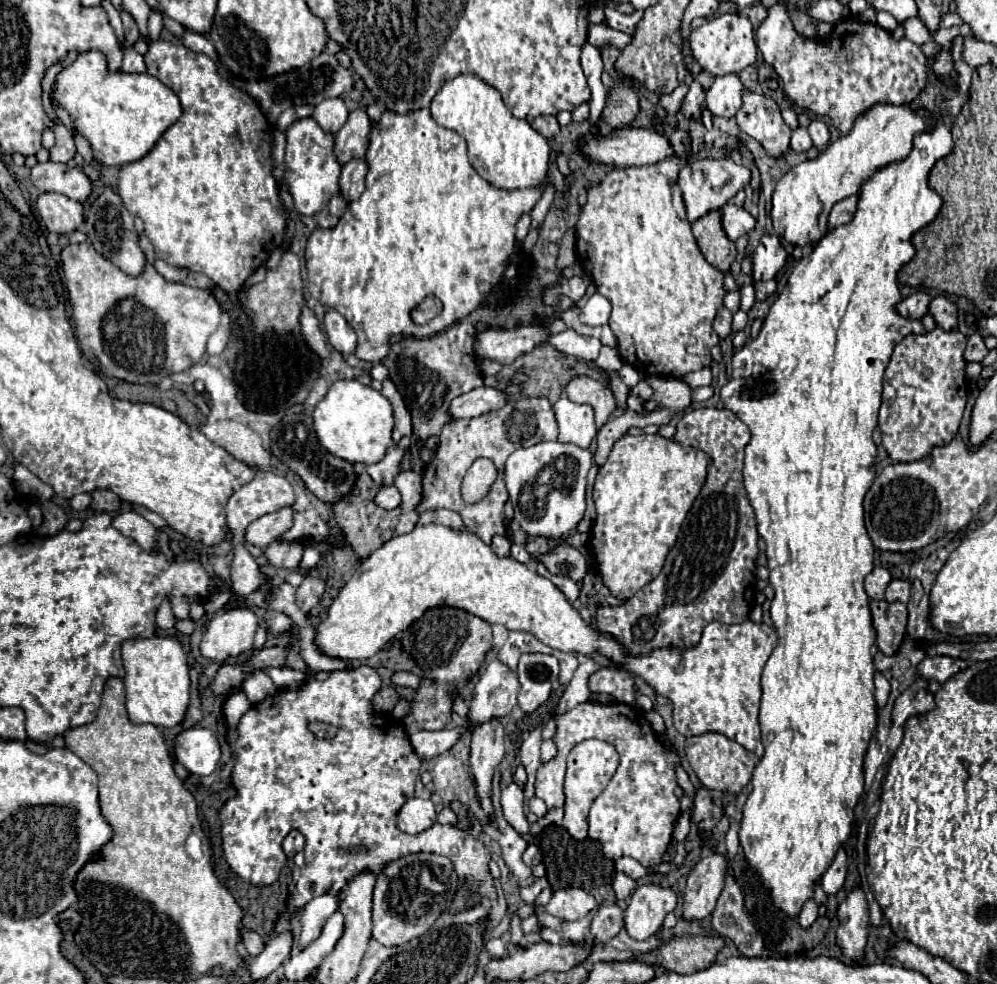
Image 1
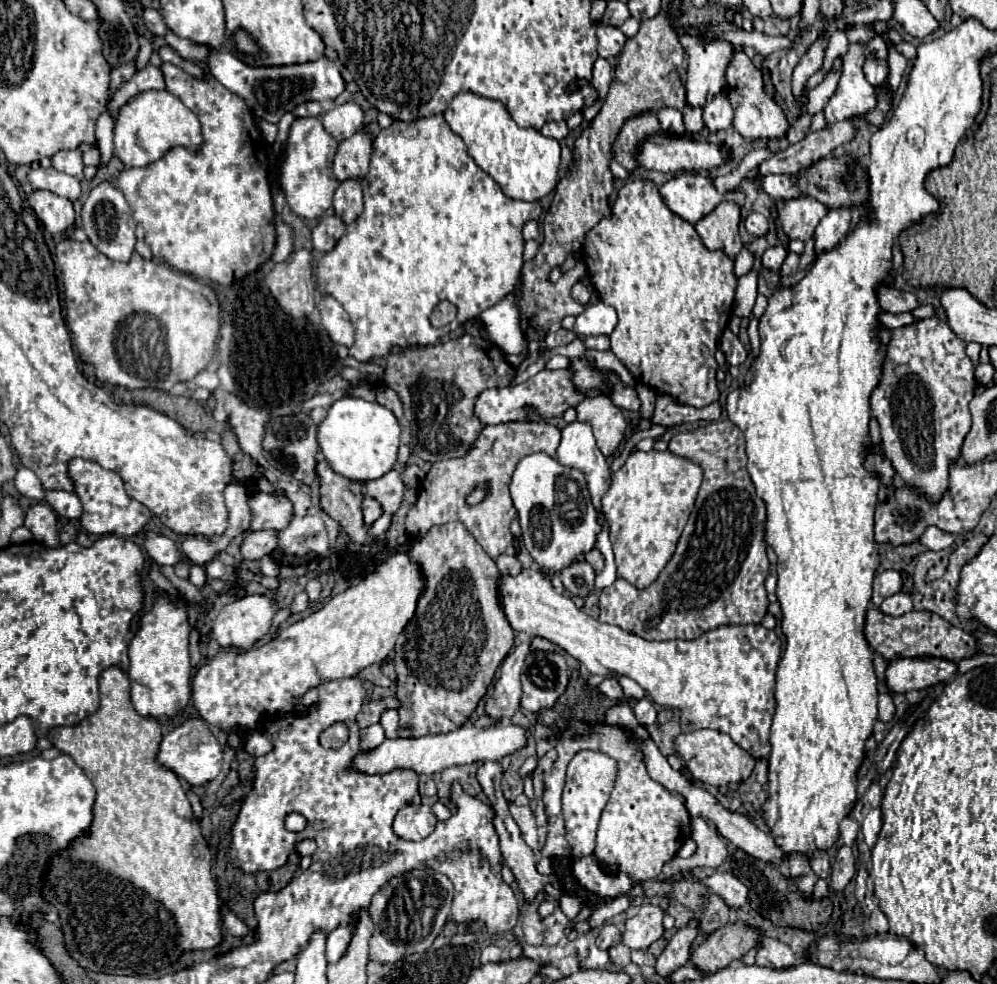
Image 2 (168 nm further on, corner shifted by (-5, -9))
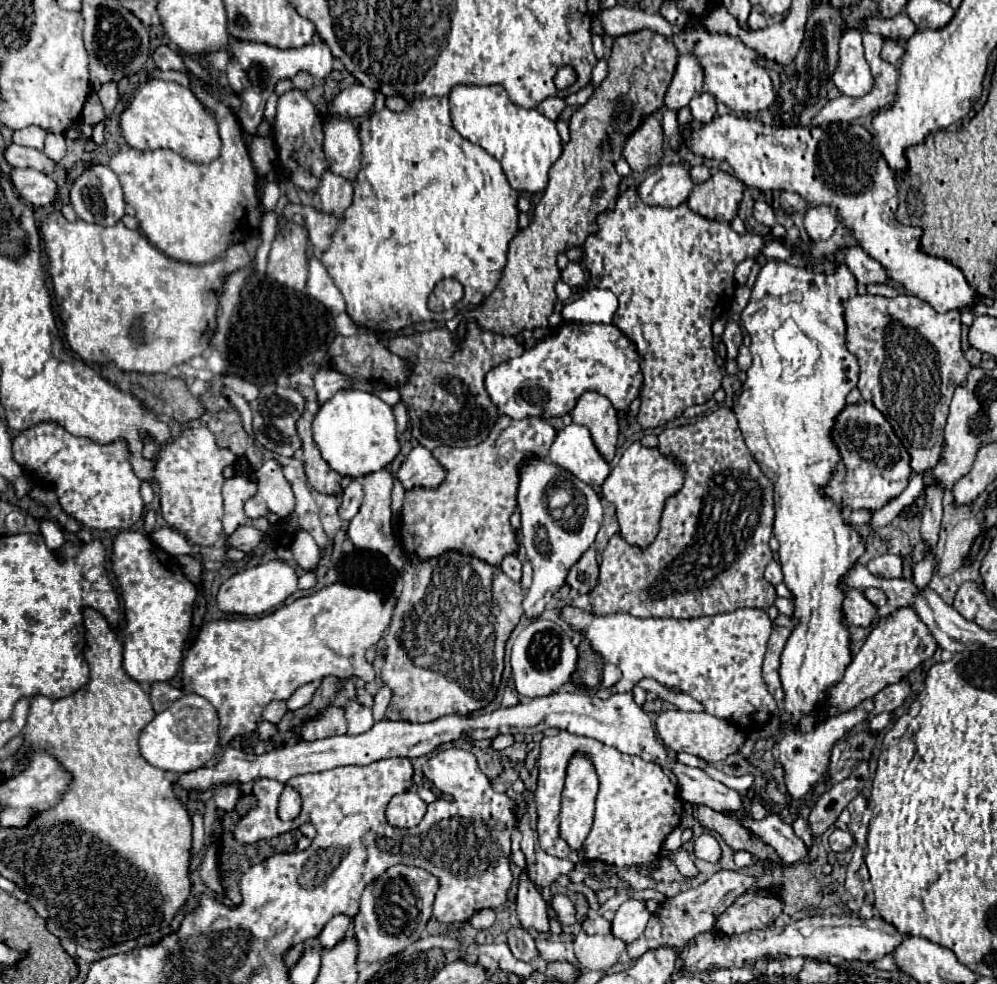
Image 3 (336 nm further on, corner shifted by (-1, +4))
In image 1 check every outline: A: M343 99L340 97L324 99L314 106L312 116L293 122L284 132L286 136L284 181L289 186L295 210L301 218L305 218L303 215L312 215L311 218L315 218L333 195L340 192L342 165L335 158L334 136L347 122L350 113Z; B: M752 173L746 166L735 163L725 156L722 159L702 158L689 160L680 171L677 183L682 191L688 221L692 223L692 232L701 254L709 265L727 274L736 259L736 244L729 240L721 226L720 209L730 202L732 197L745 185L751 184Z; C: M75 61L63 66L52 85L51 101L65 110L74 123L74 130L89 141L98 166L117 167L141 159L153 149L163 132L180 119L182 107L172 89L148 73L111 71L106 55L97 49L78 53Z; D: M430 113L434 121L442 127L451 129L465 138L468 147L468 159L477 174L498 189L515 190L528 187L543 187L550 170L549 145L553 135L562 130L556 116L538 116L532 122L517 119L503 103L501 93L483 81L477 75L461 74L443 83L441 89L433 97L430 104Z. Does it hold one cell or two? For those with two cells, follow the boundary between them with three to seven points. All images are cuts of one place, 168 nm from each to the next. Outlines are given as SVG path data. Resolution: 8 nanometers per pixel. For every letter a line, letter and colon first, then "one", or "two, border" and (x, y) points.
A: two, border (312, 115), (312, 118), (324, 130), (334, 135)
B: two, border (719, 211), (711, 210), (692, 223)
C: one
D: two, border (530, 122), (529, 124), (534, 130), (550, 141)

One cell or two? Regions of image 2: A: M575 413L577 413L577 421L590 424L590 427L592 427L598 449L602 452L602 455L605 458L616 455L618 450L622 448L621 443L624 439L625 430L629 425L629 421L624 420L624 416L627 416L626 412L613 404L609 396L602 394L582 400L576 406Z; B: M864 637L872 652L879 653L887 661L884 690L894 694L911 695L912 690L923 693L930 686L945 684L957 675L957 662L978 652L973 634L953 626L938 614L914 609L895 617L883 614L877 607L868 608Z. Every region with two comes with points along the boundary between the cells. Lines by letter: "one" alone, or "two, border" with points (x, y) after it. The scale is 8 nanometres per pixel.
A: one
B: two, border (887, 661), (893, 657), (932, 655), (951, 659), (955, 663)

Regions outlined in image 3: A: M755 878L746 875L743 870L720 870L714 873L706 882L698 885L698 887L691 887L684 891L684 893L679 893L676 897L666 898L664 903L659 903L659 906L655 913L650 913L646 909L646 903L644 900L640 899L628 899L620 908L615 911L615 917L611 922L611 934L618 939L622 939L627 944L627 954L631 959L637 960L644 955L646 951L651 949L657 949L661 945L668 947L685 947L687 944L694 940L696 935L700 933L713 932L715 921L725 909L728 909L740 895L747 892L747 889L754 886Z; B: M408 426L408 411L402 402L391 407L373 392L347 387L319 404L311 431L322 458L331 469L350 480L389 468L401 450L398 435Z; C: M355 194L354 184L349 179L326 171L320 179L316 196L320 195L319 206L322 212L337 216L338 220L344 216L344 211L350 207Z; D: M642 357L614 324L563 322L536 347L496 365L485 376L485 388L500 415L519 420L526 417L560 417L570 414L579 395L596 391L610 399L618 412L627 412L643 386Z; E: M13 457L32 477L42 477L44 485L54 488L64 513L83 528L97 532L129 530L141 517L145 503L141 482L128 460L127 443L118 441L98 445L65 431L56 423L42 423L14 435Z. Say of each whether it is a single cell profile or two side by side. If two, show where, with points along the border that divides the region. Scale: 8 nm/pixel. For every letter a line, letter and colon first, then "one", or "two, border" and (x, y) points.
A: two, border (651, 913), (641, 934), (627, 944)
B: two, border (392, 407), (396, 432), (398, 434)
C: one
D: one
E: one

